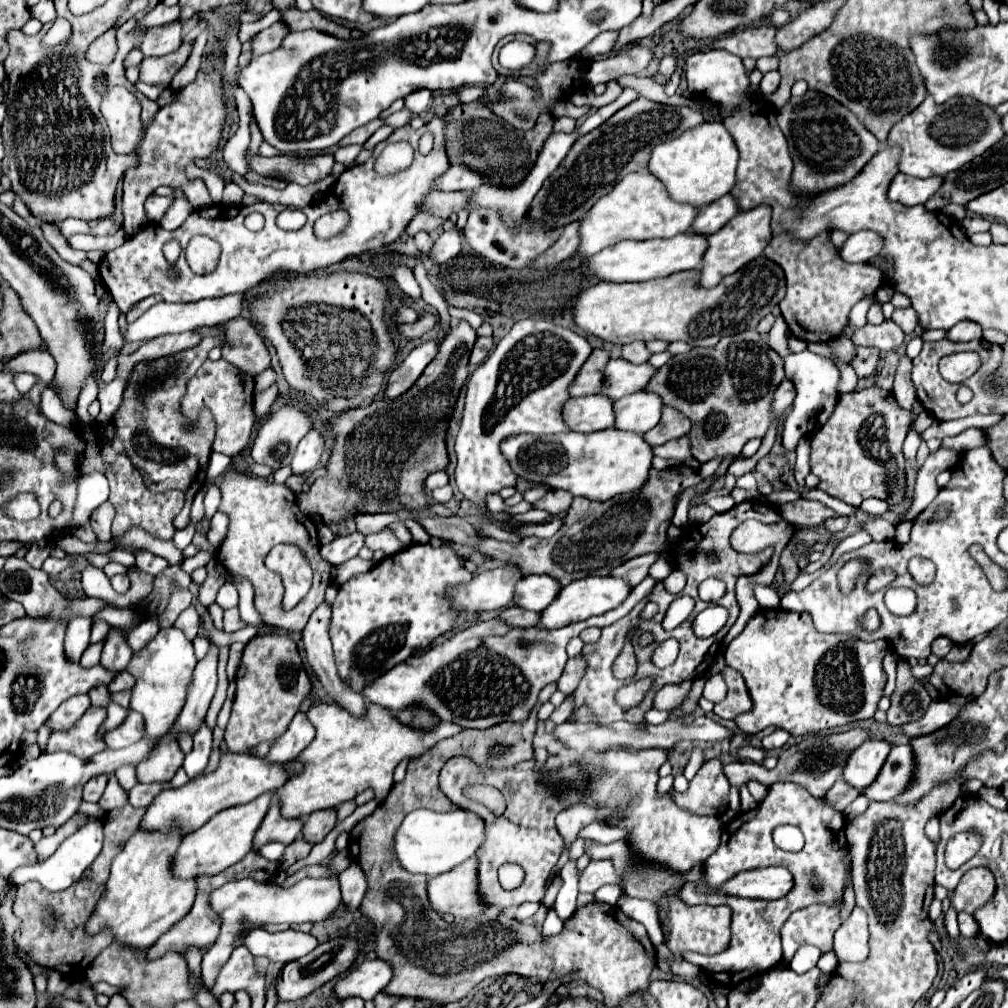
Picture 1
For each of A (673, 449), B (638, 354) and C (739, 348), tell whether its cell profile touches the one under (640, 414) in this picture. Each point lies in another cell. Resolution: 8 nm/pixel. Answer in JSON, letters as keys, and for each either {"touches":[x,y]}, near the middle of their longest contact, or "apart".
{"A":"apart","B":"apart","C":{"touches":[656,394]}}

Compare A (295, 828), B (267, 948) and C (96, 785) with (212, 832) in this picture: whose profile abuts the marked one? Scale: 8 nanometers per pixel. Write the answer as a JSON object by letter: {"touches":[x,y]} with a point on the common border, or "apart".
{"A":{"touches":[261,823]},"B":"apart","C":"apart"}

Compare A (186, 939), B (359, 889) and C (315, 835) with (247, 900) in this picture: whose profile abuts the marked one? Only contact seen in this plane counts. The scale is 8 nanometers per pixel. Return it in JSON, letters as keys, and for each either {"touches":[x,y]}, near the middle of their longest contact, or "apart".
{"A":{"touches":[219,929]},"B":{"touches":[340,889]},"C":"apart"}

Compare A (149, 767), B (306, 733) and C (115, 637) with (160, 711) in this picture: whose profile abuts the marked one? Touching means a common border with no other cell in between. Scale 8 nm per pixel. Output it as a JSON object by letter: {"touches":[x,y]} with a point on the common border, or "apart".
{"A":{"touches":[167,733]},"B":"apart","C":{"touches":[129,661]}}

